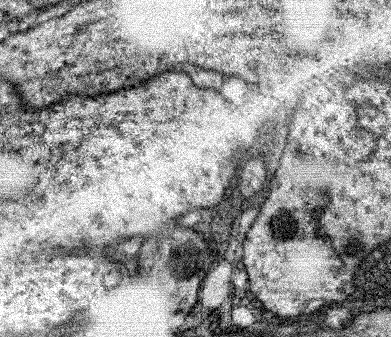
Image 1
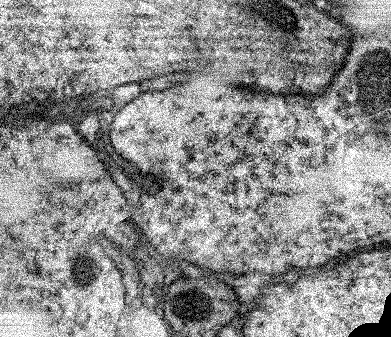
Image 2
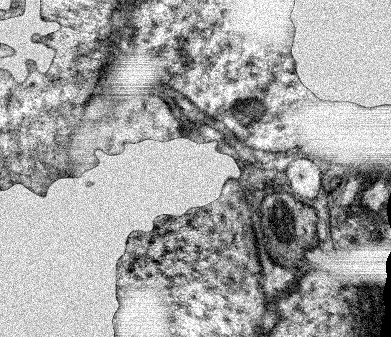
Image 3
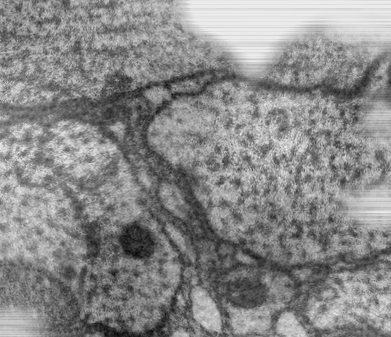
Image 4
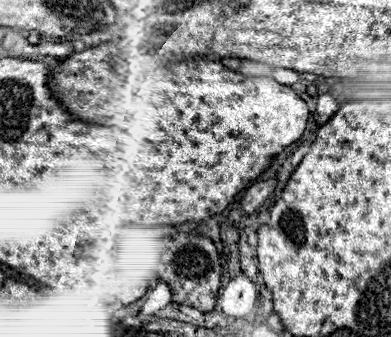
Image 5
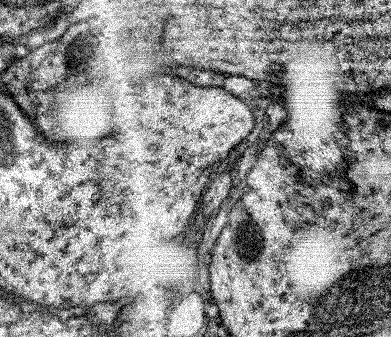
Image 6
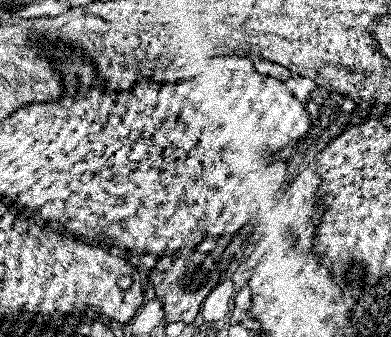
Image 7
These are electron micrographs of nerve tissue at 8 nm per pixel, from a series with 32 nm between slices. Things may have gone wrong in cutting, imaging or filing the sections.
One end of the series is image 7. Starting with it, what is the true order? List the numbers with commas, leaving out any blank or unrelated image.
7, 1, 4, 6, 2, 3, 5

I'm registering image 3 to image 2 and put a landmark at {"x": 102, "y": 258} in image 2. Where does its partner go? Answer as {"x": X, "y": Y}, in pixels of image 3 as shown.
{"x": 233, "y": 127}

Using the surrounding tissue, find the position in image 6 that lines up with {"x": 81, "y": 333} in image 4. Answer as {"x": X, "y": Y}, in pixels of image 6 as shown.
{"x": 312, "y": 335}

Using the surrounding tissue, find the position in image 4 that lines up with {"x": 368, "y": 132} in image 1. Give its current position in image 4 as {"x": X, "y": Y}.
{"x": 27, "y": 163}

